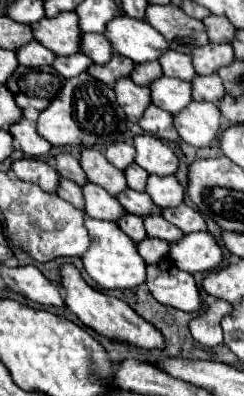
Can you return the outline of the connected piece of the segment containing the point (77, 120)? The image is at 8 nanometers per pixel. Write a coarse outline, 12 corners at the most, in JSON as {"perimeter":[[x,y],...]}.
{"perimeter":[[83,72],[39,114],[53,146],[127,132],[113,88]]}

